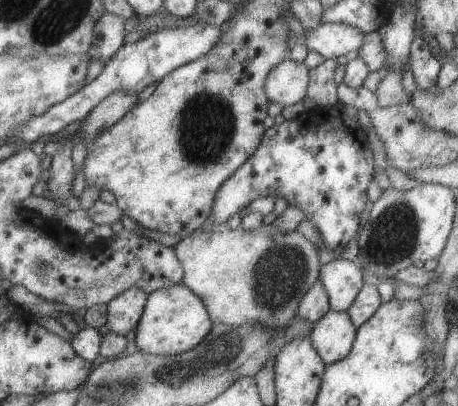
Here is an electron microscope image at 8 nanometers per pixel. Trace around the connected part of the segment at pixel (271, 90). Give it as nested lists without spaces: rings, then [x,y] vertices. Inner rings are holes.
[[[288,56],[271,68],[263,84],[269,103],[283,108],[302,100],[306,96],[308,70],[301,62],[293,62]]]

